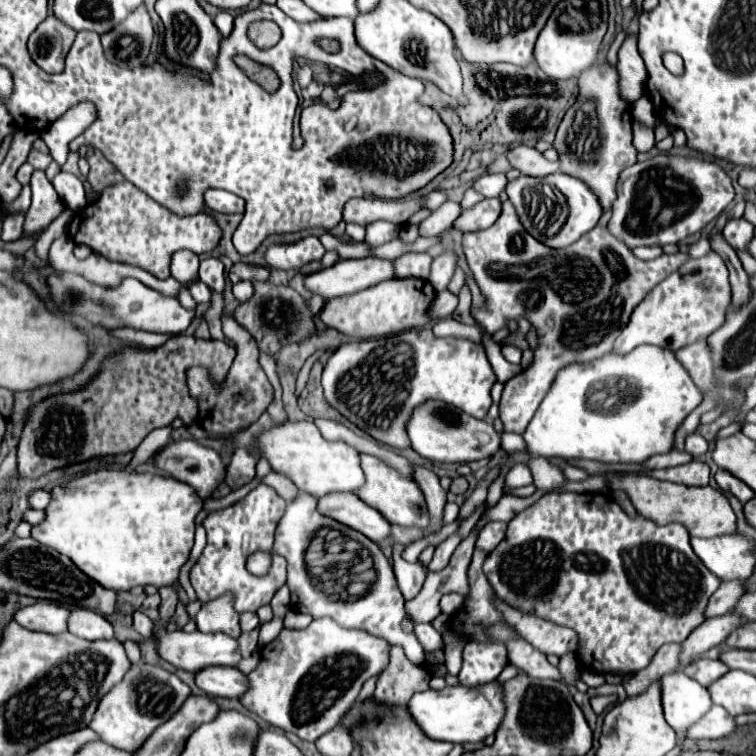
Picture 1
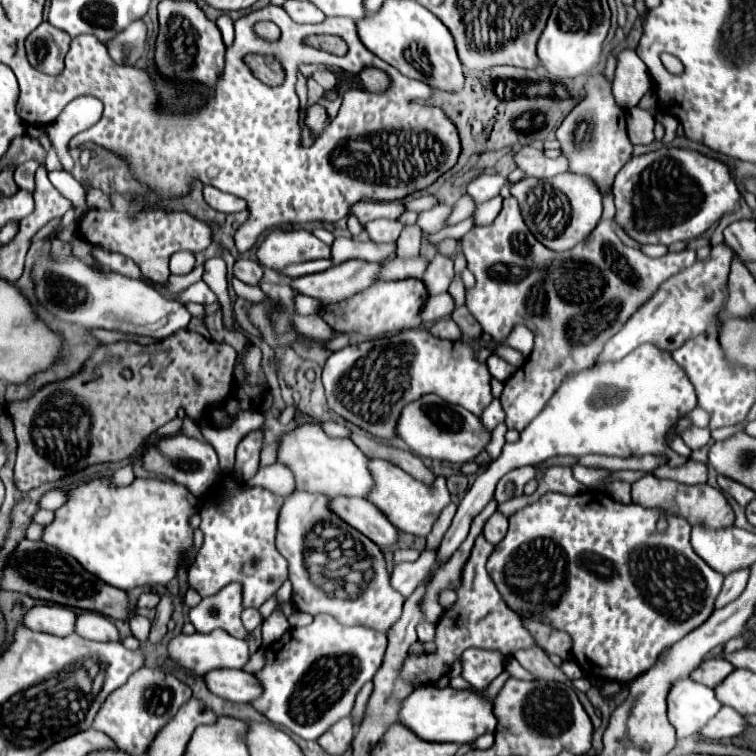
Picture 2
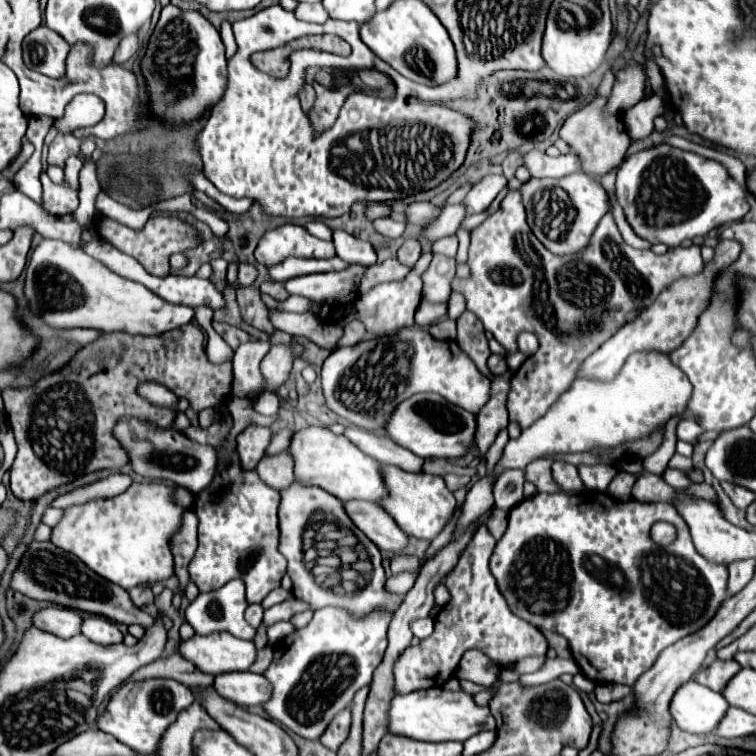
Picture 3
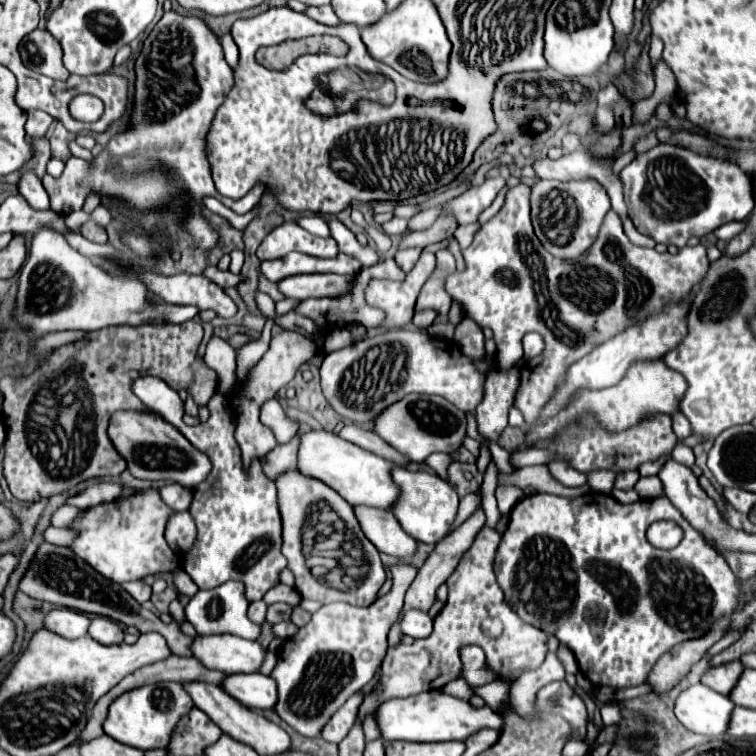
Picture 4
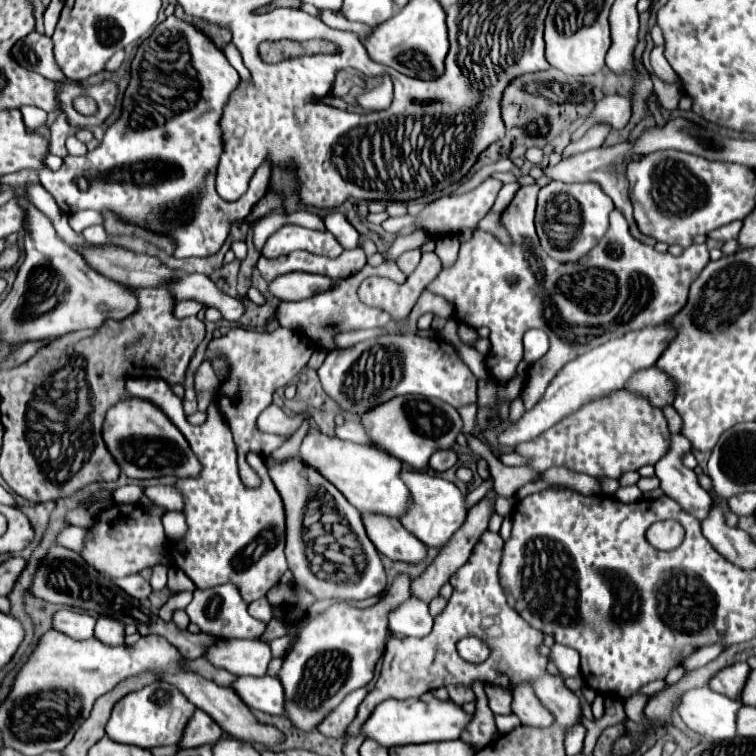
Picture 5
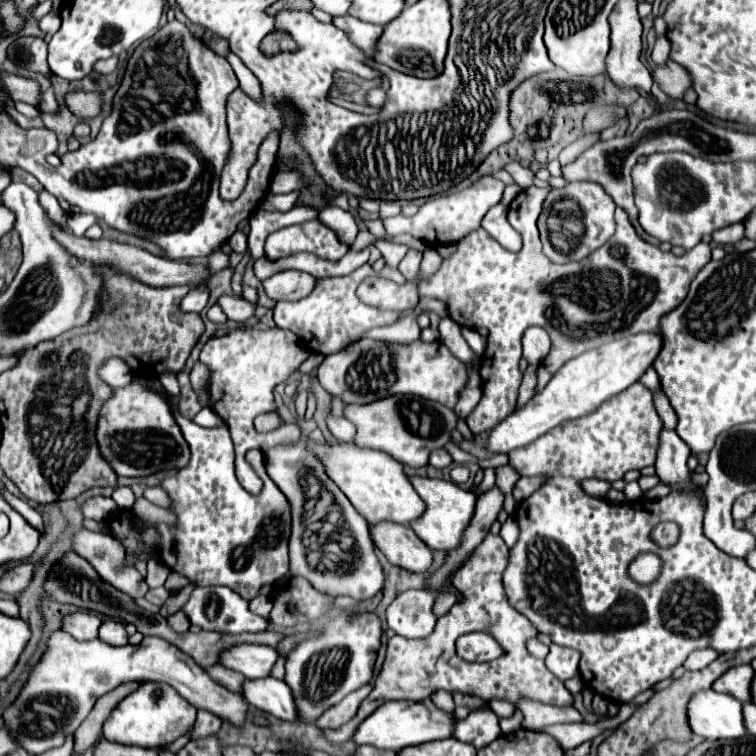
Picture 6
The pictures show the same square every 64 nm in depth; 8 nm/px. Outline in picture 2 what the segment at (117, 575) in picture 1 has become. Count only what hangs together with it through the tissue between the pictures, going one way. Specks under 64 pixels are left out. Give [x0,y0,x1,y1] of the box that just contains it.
[42,478,200,590]

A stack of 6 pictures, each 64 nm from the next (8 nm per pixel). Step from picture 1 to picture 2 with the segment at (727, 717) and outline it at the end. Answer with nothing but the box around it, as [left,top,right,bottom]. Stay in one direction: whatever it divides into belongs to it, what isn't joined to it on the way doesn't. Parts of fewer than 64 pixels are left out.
[700,708,748,740]

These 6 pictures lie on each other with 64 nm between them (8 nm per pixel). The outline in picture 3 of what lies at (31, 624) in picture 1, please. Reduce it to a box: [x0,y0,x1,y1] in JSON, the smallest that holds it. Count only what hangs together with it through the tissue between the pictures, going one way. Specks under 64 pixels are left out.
[34,606,82,638]

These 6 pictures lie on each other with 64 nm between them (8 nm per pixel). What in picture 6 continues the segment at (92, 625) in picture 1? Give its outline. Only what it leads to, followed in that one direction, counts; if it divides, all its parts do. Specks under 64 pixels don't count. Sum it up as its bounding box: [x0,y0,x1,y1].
[100,620,128,646]

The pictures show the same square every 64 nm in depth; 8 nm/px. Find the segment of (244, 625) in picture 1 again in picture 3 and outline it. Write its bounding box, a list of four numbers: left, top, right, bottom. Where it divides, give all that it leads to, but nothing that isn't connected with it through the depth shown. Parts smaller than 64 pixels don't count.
[246,604,264,628]

